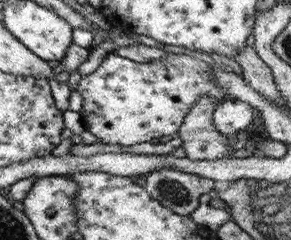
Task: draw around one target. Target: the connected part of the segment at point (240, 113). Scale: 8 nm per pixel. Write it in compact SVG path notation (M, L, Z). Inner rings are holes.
M227 98L215 107L212 122L215 129L224 135L230 143L236 141L235 133L248 129L256 120L255 111L241 101Z

